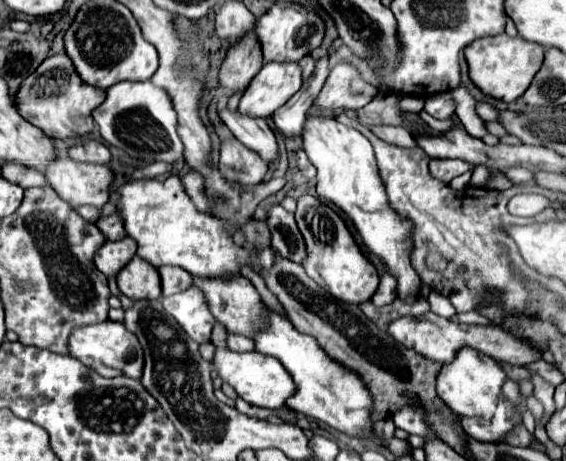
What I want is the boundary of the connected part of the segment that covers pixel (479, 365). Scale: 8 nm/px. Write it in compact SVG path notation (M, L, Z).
M462 347L462 351L458 351L458 355L454 355L450 363L444 363L442 371L438 371L438 397L460 417L476 417L476 415L492 417L494 407L502 401L500 389L504 379L506 373L494 359L470 347Z

